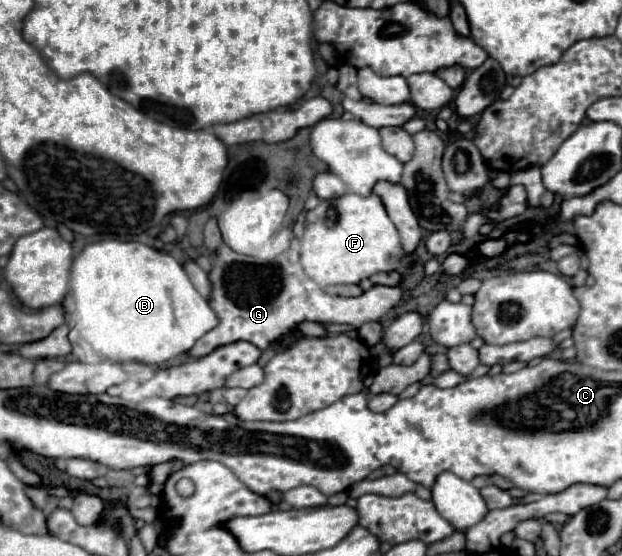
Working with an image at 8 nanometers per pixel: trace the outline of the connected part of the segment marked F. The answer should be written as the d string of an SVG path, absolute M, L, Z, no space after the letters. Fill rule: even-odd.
M347 193L331 203L321 201L315 209L307 211L305 233L301 237L301 265L315 283L359 283L381 271L399 271L405 263L403 259L399 233L375 193L367 199Z

